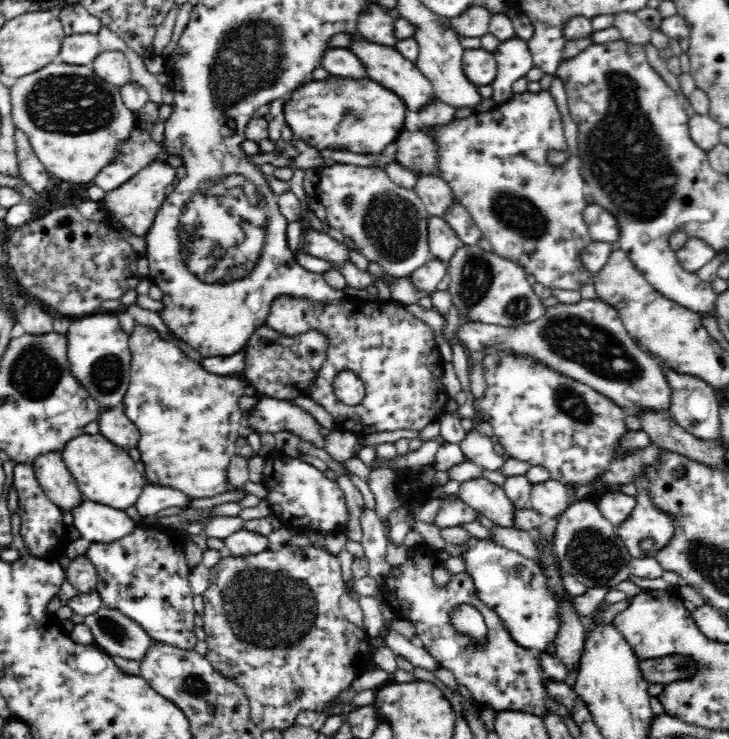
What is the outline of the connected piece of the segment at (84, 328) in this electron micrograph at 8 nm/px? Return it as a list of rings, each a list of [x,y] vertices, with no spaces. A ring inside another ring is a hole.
[[[94,312],[80,318],[73,318],[66,332],[68,337],[68,359],[70,369],[78,381],[86,387],[90,396],[108,407],[120,407],[122,397],[131,377],[131,350],[129,334],[124,333],[117,316]]]

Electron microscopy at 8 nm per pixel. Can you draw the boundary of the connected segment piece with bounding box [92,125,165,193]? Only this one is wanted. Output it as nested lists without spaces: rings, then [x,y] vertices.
[[[136,125],[130,140],[120,144],[120,158],[104,168],[92,185],[100,187],[105,193],[112,193],[164,152],[161,141],[154,141],[150,134],[145,130],[142,132]]]

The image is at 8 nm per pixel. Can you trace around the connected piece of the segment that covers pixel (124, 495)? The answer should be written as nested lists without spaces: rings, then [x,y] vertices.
[[[84,433],[74,438],[64,446],[61,453],[68,470],[74,475],[74,480],[82,491],[82,496],[87,500],[118,510],[128,510],[135,506],[144,486],[147,486],[145,476],[136,470],[136,464],[127,450],[112,444],[100,433]]]

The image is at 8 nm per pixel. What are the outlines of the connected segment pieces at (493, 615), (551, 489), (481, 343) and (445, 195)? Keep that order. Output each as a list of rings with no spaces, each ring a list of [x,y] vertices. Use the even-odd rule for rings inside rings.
[[[434,547],[411,549],[402,564],[391,566],[383,583],[384,601],[393,609],[395,618],[408,619],[416,626],[417,642],[436,658],[436,661],[454,673],[457,682],[466,686],[473,698],[502,712],[514,710],[542,718],[549,698],[541,654],[518,645],[499,614],[486,605],[475,590],[470,574],[456,573],[449,583],[437,586],[433,578],[439,556]],[[458,606],[471,606],[484,617],[487,631],[483,643],[476,643],[452,623],[452,614]]]
[[[557,480],[532,485],[530,508],[543,518],[558,520],[571,503],[566,487]]]
[[[597,297],[547,306],[538,320],[516,327],[464,323],[459,340],[467,352],[484,350],[488,357],[492,352],[513,354],[514,358],[529,358],[548,366],[637,415],[669,412],[672,406],[672,387],[665,368],[626,330],[618,311]]]
[[[424,176],[417,180],[415,192],[429,212],[429,216],[446,218],[446,212],[456,202],[455,194],[448,184],[438,177]]]

